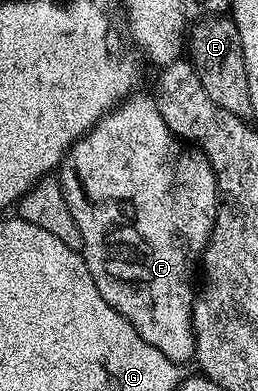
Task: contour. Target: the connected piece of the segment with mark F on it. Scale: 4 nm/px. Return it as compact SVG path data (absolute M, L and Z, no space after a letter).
M142 91L135 92L126 98L121 105L113 108L99 119L90 131L79 137L75 141L66 156L62 158L60 166L60 184L64 199L67 201L68 209L72 213L72 218L76 221L76 226L83 236L83 247L80 254L86 261L88 271L91 272L92 279L95 280L96 287L100 295L111 305L156 351L168 355L168 359L185 363L193 362L194 356L194 298L196 296L196 270L200 265L200 258L206 249L206 244L210 238L210 232L214 226L214 220L218 214L218 202L220 194L216 175L212 171L210 161L202 154L201 149L191 147L187 142L179 139L178 136L164 123L164 115L160 115L158 102L153 96L145 97Z

